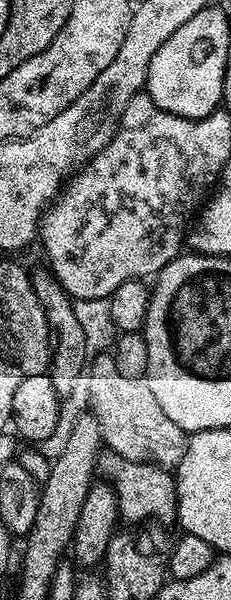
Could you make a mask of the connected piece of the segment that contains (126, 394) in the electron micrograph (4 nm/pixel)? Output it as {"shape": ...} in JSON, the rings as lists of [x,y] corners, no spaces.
{"shape":[[[111,354],[95,356],[90,367],[92,380],[88,383],[88,399],[92,402],[91,414],[98,417],[103,446],[115,455],[121,455],[135,463],[154,463],[158,467],[174,469],[186,453],[189,432],[182,430],[170,417],[166,417],[162,405],[158,405],[147,378],[135,379],[118,373]]]}

